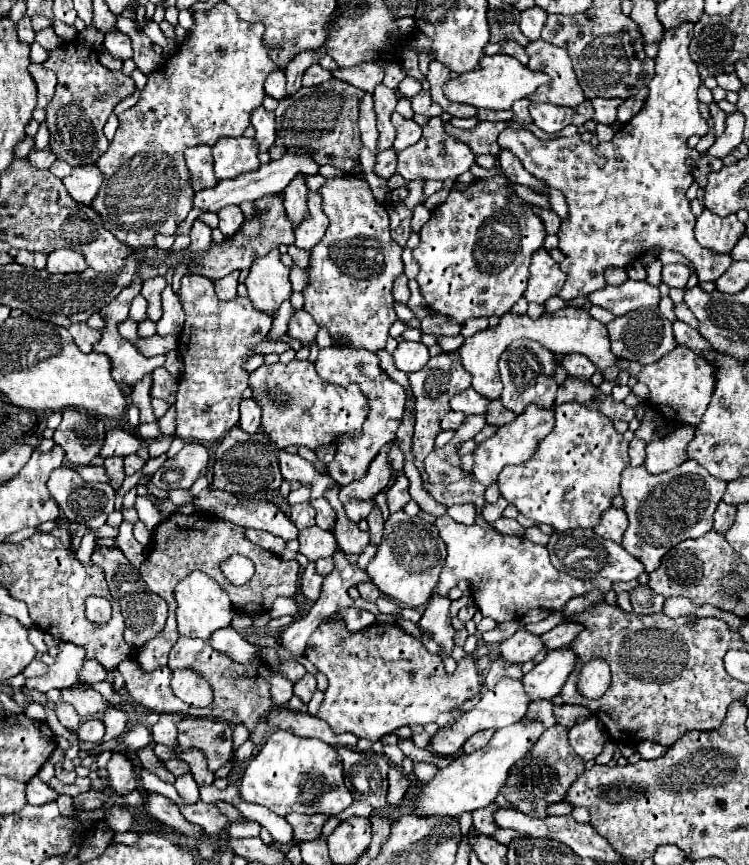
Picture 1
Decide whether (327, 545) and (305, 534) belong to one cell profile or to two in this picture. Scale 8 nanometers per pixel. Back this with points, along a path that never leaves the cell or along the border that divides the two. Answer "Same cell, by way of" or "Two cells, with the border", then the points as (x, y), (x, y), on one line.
Same cell, by way of (319, 535)

